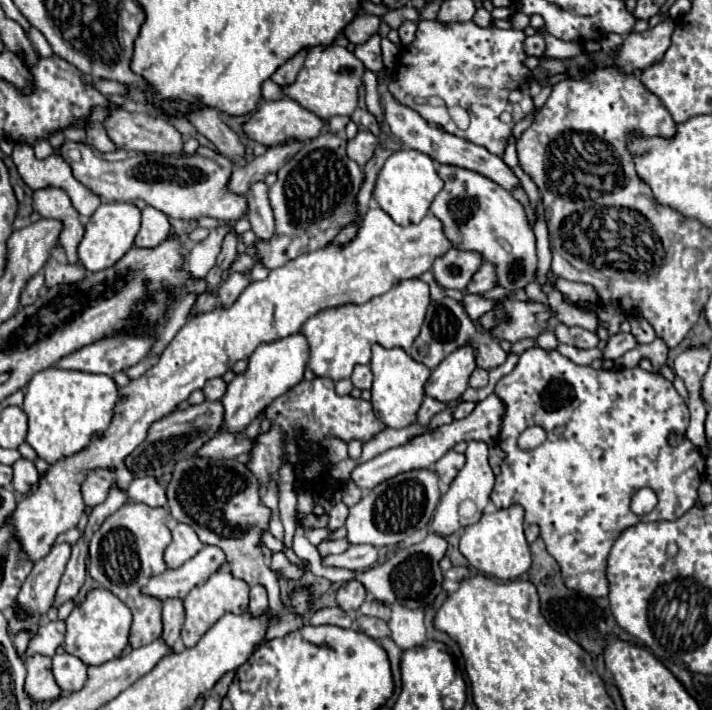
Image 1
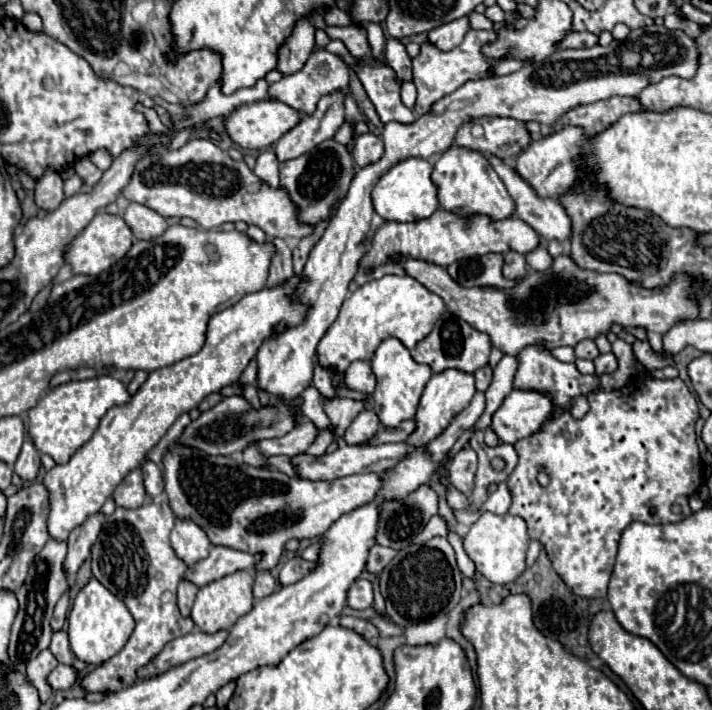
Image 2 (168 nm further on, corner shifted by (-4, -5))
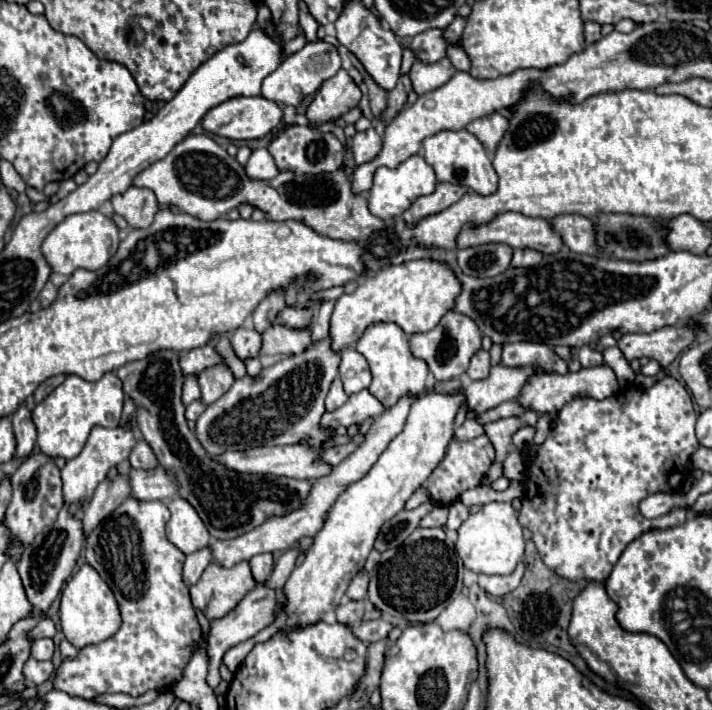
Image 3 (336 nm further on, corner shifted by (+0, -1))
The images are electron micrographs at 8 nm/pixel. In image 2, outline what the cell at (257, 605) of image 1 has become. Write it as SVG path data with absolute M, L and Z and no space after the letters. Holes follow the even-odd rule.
M258 572L254 578L254 596L270 596L276 590L276 582L270 572Z

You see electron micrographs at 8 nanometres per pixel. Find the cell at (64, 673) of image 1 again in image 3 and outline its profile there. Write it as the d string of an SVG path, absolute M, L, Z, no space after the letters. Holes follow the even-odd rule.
M28 658L28 662L24 664L24 676L28 682L32 684L42 684L46 682L54 672L54 666L52 662L40 662L40 660L34 660L34 658Z

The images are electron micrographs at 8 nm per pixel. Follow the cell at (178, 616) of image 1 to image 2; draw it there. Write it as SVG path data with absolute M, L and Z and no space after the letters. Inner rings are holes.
M182 580L182 582L178 584L178 608L180 608L182 616L190 616L190 608L192 608L192 604L194 604L196 592L198 592L198 588L196 588L192 582Z

